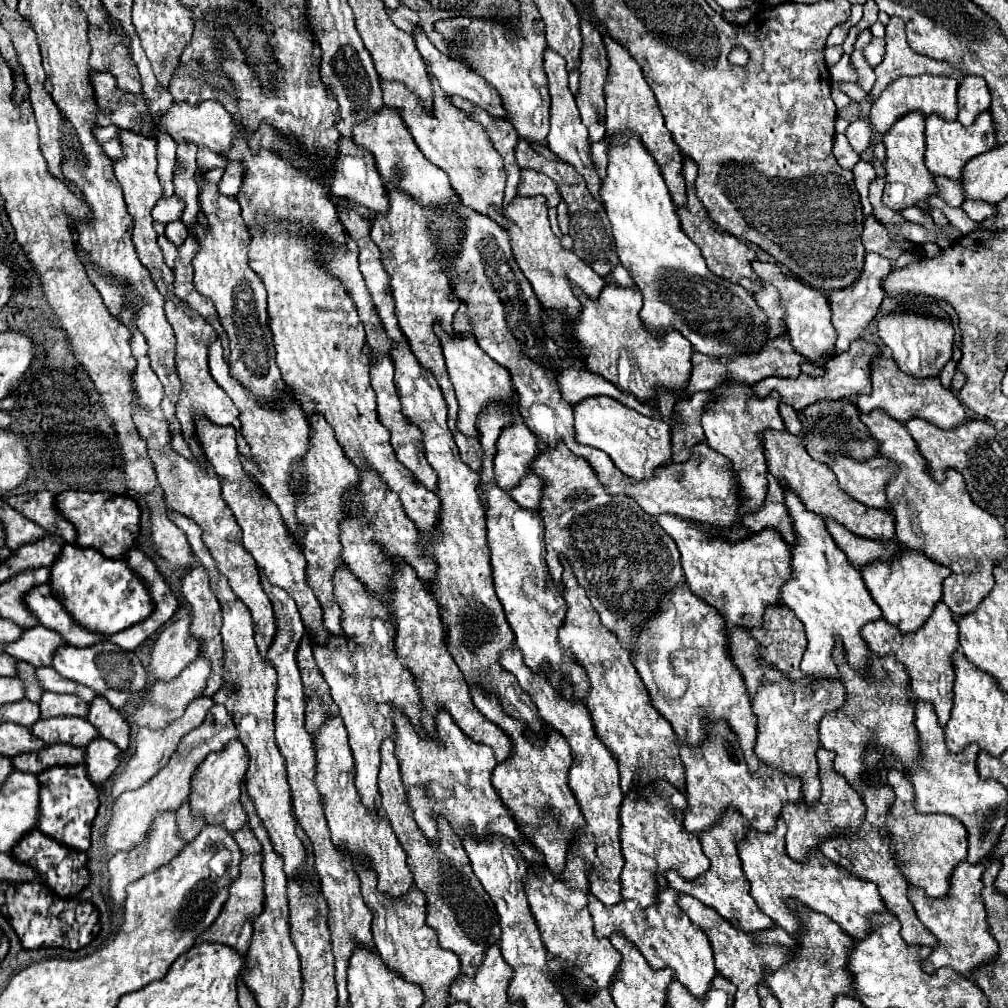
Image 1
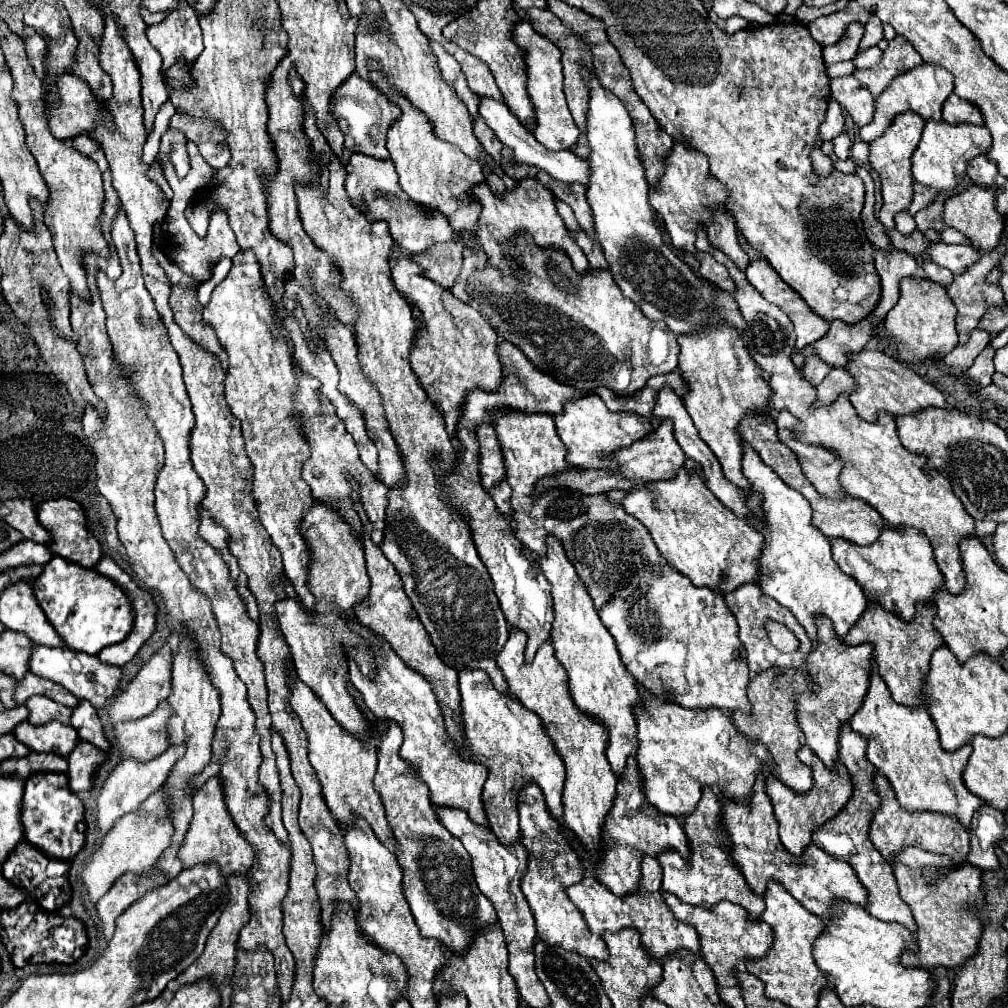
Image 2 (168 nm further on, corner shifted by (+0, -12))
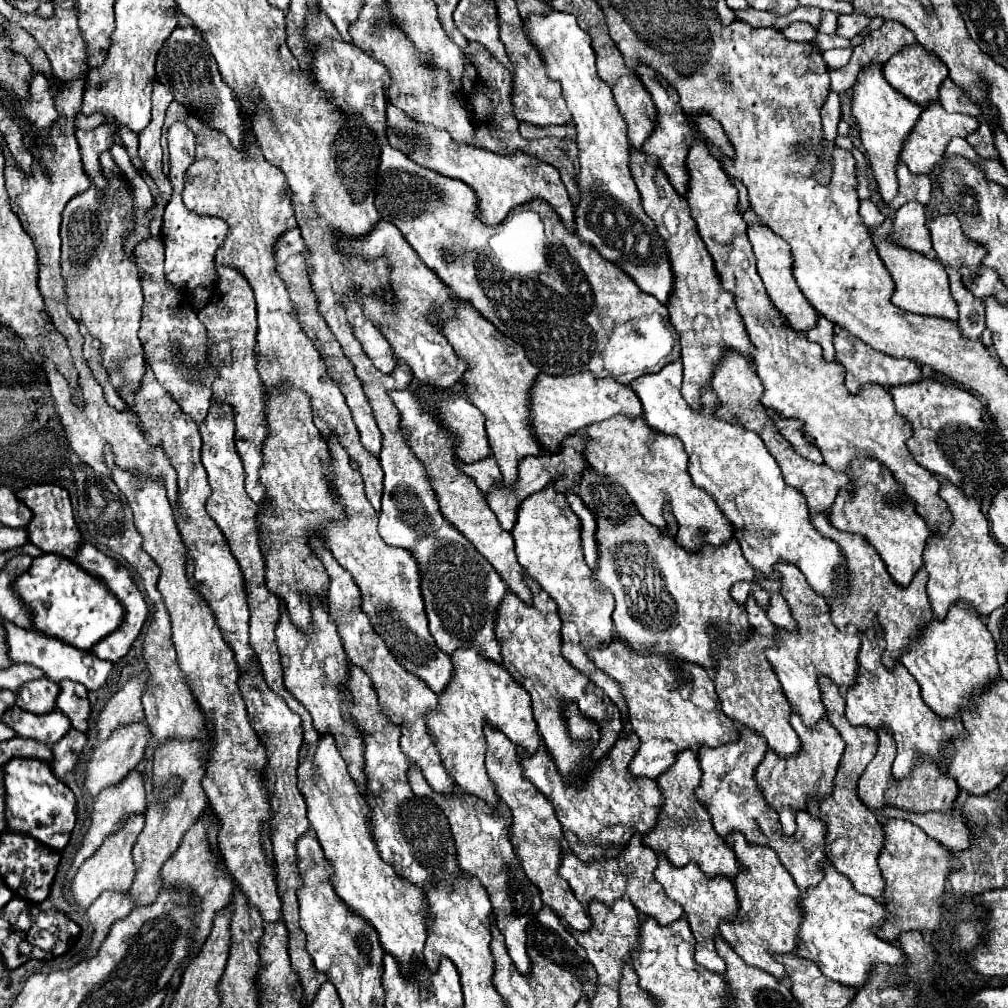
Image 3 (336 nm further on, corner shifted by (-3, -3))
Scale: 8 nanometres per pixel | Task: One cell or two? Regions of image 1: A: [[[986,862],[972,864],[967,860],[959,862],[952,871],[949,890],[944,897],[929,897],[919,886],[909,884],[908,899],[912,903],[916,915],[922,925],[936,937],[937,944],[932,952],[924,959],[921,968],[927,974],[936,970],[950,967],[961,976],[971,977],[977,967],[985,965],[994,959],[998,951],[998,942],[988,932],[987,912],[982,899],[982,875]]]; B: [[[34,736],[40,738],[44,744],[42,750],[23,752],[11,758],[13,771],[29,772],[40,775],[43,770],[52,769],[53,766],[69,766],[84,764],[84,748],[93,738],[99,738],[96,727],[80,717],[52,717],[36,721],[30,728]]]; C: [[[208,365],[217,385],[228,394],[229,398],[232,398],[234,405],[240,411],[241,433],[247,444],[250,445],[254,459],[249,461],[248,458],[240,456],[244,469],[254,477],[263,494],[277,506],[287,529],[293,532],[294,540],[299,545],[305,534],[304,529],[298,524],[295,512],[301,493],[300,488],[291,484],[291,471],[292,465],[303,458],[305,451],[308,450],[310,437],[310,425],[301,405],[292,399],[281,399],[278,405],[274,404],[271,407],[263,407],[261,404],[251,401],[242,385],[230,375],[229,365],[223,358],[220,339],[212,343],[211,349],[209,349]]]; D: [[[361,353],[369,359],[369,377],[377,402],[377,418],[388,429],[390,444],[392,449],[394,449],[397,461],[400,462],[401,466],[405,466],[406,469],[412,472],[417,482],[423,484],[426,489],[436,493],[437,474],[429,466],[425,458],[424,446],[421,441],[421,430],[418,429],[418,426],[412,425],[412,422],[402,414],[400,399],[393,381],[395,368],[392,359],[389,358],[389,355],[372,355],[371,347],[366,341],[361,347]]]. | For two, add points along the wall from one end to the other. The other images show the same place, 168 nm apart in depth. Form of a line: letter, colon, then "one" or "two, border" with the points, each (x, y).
A: one
B: two, border (47, 745), (58, 742), (70, 743), (83, 749)
C: one
D: one

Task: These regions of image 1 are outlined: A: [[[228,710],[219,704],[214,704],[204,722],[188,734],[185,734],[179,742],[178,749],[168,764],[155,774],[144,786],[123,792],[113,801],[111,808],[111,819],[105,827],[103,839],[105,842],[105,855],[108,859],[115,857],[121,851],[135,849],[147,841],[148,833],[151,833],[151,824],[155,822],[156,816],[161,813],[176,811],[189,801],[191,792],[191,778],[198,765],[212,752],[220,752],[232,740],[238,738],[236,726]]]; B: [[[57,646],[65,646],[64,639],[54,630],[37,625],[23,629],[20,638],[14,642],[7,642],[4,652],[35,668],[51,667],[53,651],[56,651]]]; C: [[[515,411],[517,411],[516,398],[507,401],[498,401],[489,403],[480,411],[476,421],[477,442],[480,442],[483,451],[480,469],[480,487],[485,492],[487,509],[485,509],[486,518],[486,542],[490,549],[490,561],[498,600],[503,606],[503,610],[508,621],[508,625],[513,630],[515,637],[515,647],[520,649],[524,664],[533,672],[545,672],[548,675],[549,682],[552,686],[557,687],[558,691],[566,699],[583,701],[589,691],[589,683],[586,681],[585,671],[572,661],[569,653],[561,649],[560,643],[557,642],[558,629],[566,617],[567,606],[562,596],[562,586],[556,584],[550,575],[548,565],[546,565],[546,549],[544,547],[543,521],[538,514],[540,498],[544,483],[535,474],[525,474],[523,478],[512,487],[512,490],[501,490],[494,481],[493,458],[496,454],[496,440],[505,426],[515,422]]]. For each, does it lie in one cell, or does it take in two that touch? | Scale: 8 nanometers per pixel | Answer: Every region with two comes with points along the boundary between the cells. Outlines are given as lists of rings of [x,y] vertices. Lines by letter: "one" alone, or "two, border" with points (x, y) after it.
A: one
B: one
C: two, border (509, 491), (510, 497), (518, 504), (526, 509), (534, 509), (536, 511)

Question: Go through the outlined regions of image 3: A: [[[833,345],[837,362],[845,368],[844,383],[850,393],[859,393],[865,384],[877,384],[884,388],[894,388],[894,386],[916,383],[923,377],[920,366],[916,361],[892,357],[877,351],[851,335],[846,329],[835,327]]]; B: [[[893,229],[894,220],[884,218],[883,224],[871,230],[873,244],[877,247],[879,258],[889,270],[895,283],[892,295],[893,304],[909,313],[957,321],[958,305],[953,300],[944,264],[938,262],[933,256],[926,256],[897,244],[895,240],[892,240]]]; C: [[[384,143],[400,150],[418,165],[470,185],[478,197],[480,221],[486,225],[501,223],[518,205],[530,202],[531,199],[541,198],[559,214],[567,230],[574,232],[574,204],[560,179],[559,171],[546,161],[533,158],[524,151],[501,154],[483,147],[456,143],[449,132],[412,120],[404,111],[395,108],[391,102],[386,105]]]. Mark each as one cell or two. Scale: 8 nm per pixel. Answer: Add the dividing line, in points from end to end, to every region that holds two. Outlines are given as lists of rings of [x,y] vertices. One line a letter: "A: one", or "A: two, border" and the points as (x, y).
A: one
B: one
C: one

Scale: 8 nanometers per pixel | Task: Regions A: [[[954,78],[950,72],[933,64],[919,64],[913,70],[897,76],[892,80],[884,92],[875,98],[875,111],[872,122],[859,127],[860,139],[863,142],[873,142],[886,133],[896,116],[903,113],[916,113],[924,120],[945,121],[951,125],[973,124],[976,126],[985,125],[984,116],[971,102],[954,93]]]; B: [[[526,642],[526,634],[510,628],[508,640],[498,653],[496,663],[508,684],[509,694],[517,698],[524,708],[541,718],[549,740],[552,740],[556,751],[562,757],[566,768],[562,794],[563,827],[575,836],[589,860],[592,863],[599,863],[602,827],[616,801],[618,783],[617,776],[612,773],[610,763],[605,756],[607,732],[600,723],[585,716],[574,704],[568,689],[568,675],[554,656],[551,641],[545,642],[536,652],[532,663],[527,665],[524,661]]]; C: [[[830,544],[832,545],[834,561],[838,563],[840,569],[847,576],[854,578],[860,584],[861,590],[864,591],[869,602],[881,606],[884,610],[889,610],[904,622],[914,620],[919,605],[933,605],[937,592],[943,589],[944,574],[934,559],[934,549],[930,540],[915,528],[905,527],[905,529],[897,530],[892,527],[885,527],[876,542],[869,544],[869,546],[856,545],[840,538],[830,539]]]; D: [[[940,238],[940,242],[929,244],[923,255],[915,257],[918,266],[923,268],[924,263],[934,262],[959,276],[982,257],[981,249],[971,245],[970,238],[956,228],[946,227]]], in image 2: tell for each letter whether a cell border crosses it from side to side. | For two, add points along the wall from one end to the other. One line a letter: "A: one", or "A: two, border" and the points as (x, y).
A: two, border (953, 93), (943, 102), (941, 107), (943, 120)
B: one
C: one
D: two, border (941, 241), (956, 243), (970, 245)

